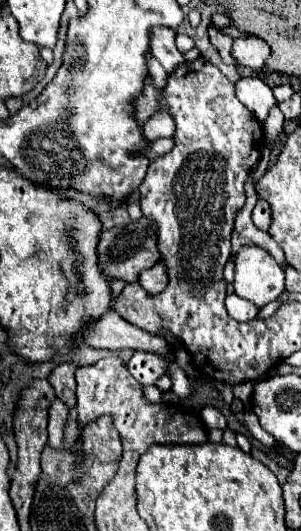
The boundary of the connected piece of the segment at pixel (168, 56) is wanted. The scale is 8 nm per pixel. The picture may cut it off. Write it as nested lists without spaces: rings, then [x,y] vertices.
[[[153,27],[149,31],[149,39],[151,39],[151,53],[153,57],[165,67],[167,73],[171,73],[175,67],[179,67],[185,59],[183,55],[177,51],[175,47],[175,31],[169,27]]]

